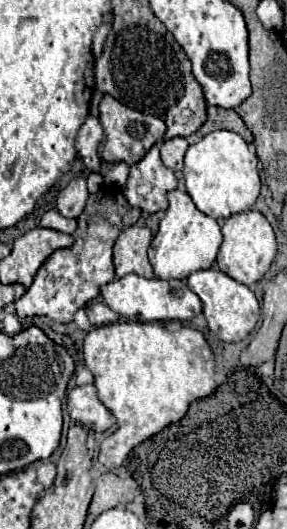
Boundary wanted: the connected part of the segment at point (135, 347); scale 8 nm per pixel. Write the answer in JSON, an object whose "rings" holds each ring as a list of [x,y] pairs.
{"rings":[[[180,321],[161,322],[123,322],[110,323],[95,327],[87,333],[83,343],[85,353],[85,365],[95,375],[95,387],[99,391],[101,403],[115,415],[117,419],[117,431],[101,441],[99,449],[99,463],[103,463],[107,469],[117,469],[129,455],[133,447],[143,443],[145,439],[153,437],[155,433],[163,431],[167,425],[179,421],[185,413],[191,401],[197,401],[199,397],[209,397],[215,389],[215,359],[209,343],[205,341],[203,333],[197,329],[191,329]]]}

